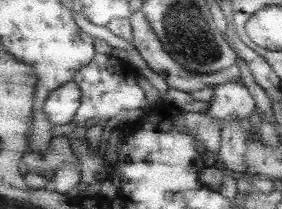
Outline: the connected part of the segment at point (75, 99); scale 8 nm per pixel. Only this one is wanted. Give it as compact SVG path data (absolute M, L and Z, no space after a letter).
M71 81L63 85L59 91L53 91L51 97L45 101L45 113L47 119L51 119L53 125L67 125L75 121L79 107L83 105L83 89L79 83Z

